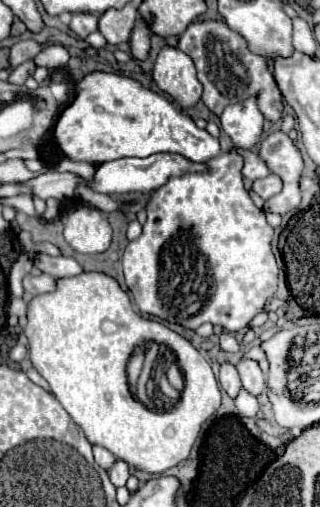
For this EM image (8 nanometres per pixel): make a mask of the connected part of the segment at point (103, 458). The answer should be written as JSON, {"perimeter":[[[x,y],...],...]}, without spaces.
{"perimeter":[[[94,447],[94,457],[96,457],[96,463],[98,463],[102,469],[106,469],[106,471],[110,471],[112,465],[116,463],[116,457],[114,457],[110,451],[102,449],[102,447]]]}

